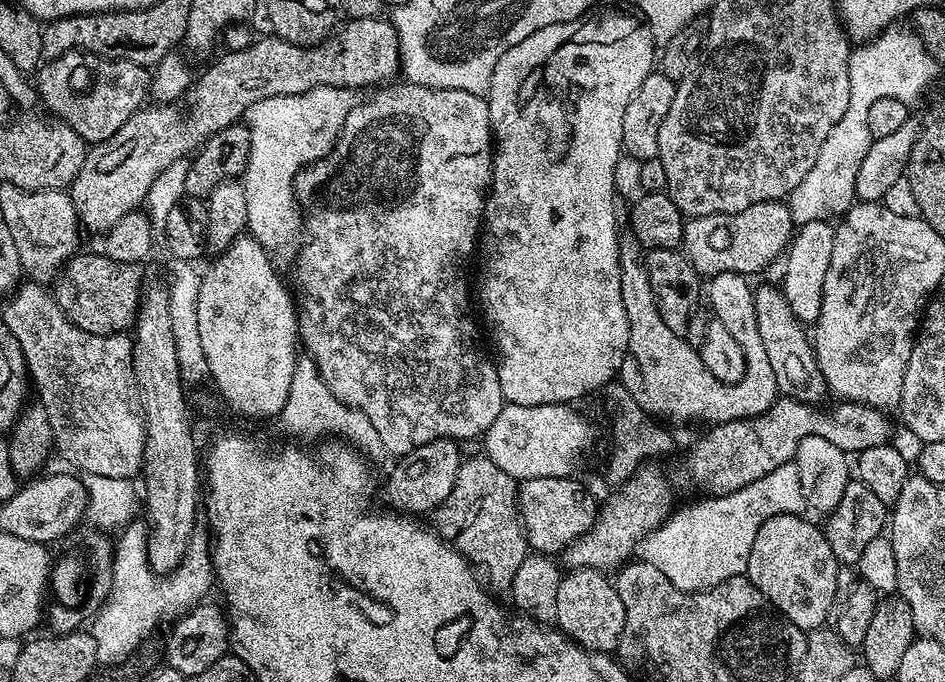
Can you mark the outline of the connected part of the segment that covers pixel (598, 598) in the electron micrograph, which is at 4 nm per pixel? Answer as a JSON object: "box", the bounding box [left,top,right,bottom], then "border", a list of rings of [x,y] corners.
{"box":[555,568,626,653],"border":[[[573,568],[565,571],[558,586],[558,614],[555,627],[575,644],[581,644],[589,652],[615,653],[622,638],[626,622],[626,610],[622,598],[618,598],[615,583],[596,568]]]}

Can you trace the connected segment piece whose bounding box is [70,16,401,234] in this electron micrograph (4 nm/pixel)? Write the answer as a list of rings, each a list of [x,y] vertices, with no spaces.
[[[371,16],[361,20],[349,19],[317,44],[286,42],[275,34],[264,34],[256,39],[248,43],[246,50],[225,51],[224,56],[218,57],[199,79],[195,79],[186,94],[188,109],[179,108],[180,104],[176,102],[157,103],[154,108],[145,106],[130,117],[126,126],[118,130],[118,134],[89,147],[82,169],[78,170],[70,185],[76,213],[87,231],[89,228],[92,232],[100,232],[99,234],[107,233],[126,214],[139,209],[148,196],[154,179],[162,174],[162,170],[166,170],[166,166],[170,166],[170,162],[191,157],[204,141],[218,134],[218,130],[226,130],[226,126],[237,123],[250,110],[250,106],[254,106],[254,102],[262,102],[262,98],[306,94],[306,90],[315,88],[371,89],[391,81],[391,76],[401,71],[400,39],[396,27],[388,18]]]

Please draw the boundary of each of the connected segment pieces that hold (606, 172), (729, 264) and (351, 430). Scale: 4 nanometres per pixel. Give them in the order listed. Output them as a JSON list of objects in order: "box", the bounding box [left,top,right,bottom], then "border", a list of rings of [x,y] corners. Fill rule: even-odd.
[{"box":[478,12,658,406],"border":[[[604,12],[601,16],[596,15],[589,15],[571,24],[555,24],[542,30],[534,30],[534,34],[530,34],[530,38],[524,39],[523,42],[518,42],[518,46],[510,46],[510,50],[506,50],[506,54],[498,58],[498,66],[494,66],[494,74],[490,78],[490,86],[486,93],[492,123],[494,163],[492,182],[484,205],[482,251],[478,256],[478,268],[480,264],[478,304],[479,307],[480,304],[484,307],[483,323],[486,328],[488,323],[488,328],[492,331],[492,340],[496,343],[495,355],[498,357],[496,369],[502,394],[507,403],[518,406],[572,404],[589,395],[588,324],[604,324],[604,292],[616,292],[616,288],[622,288],[620,232],[616,230],[618,197],[614,186],[614,166],[618,166],[624,146],[622,114],[626,114],[626,106],[630,106],[634,90],[638,90],[638,86],[642,86],[642,82],[646,82],[648,75],[654,71],[654,65],[658,60],[658,44],[652,39],[652,32],[648,29],[647,23],[642,22],[639,15],[627,16],[624,12]]]},{"box":[682,200,793,278],"border":[[[767,200],[741,212],[691,217],[684,226],[682,251],[704,278],[727,272],[753,274],[770,267],[776,259],[779,261],[793,235],[792,214],[787,203]]]},{"box":[278,354,385,458],"border":[[[307,354],[301,355],[294,366],[294,374],[290,378],[290,394],[286,398],[286,406],[279,414],[278,423],[292,435],[289,437],[339,438],[368,458],[385,451],[382,438],[378,438],[378,430],[374,430],[370,418],[366,418],[366,414],[362,414],[357,408],[338,402],[338,398],[330,394],[330,386],[322,382],[315,362]]]}]

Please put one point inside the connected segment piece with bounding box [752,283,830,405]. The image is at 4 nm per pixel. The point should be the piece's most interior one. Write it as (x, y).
(790, 351)

